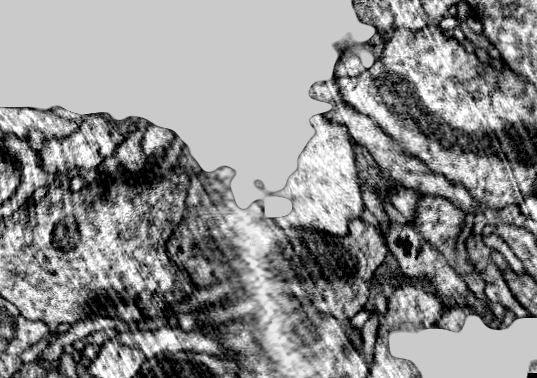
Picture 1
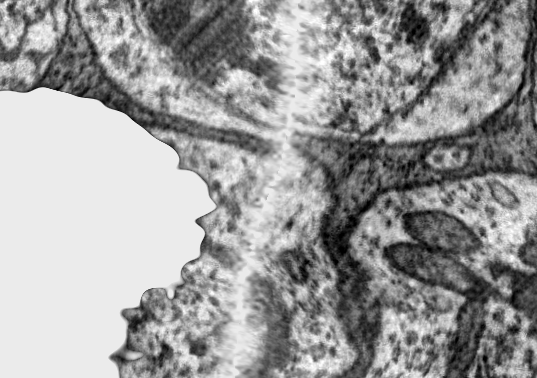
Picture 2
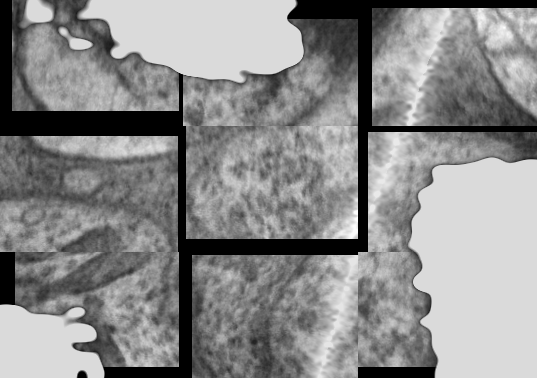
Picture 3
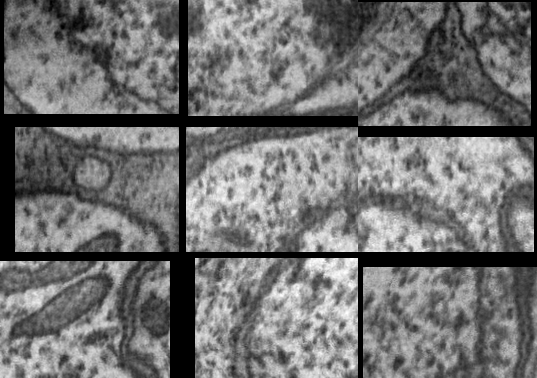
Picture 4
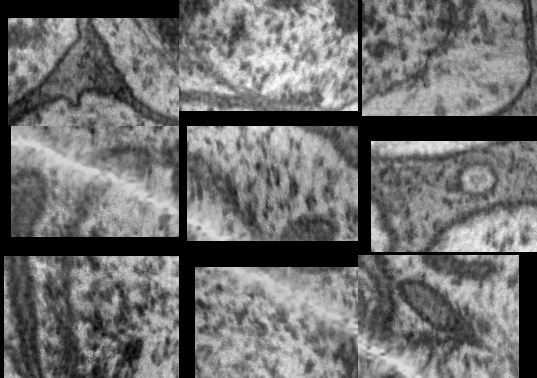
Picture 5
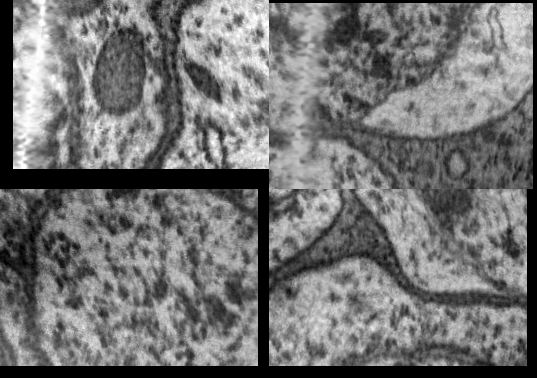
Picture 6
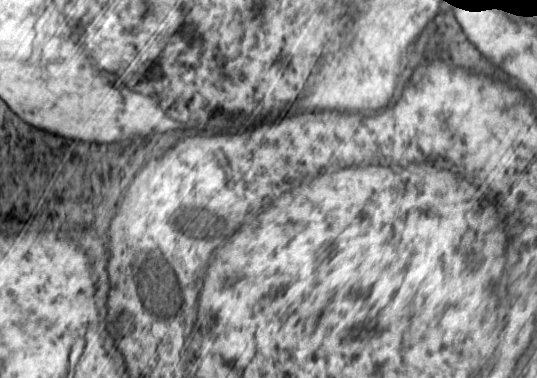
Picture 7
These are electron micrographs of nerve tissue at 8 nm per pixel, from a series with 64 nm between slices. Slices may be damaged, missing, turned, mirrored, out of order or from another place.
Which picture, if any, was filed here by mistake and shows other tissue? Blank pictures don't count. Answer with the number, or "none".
1

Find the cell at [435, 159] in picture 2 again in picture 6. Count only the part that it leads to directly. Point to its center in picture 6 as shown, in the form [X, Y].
[457, 165]

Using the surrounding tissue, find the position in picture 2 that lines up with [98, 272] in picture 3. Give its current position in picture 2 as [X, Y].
[463, 280]

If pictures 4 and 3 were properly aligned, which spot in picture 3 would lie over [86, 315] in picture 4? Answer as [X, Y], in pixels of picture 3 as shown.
[115, 281]

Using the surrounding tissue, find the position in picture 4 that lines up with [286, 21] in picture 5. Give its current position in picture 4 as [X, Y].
[248, 27]

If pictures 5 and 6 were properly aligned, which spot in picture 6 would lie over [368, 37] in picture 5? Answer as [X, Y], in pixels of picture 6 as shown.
[367, 51]

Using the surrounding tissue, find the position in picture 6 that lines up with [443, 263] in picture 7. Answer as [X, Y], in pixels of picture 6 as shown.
[83, 267]

